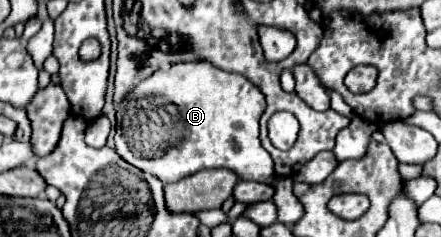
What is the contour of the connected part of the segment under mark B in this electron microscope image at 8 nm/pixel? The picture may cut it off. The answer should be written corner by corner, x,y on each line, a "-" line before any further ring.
191,61
175,63
165,71
155,71
151,75
151,101
139,101
135,89
135,101
123,103
123,109
117,111
117,133
115,133
115,151
133,167
155,175
163,183
179,181
187,175
193,175
201,169
229,167
241,173
243,181
273,183
273,159
263,149
259,141
259,119
265,111
263,93
247,81
243,75
221,71
209,61

